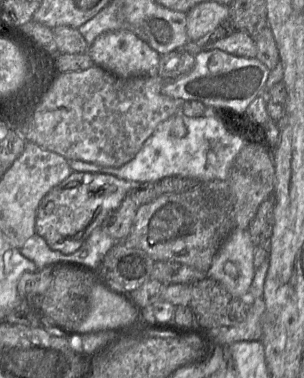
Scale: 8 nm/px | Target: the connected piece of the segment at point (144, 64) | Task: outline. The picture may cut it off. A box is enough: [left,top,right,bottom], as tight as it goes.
[88,31,160,78]

